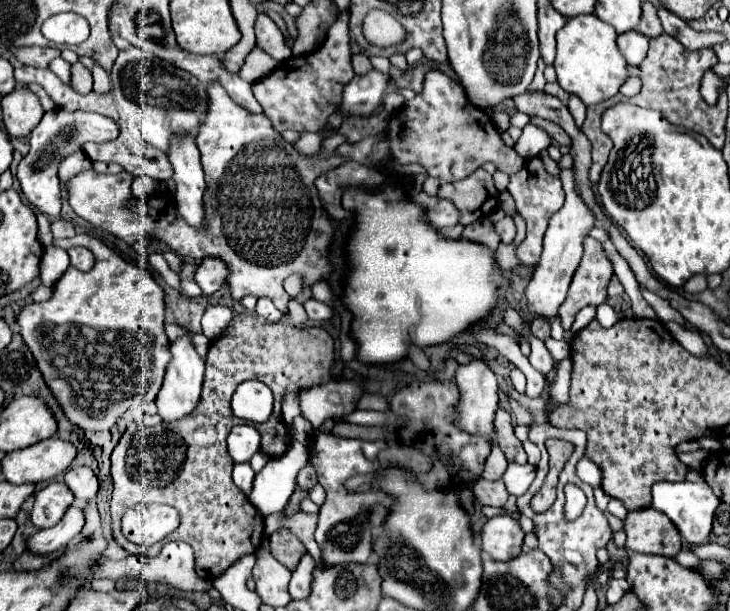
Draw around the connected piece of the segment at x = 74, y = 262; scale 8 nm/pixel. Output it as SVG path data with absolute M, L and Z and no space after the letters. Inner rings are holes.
M87 247L69 249L69 257L71 257L71 267L75 267L79 271L89 271L95 265L95 257Z

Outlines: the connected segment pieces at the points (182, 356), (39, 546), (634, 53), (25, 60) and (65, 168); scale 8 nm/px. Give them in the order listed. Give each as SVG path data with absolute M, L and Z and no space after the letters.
M181 335L175 341L171 341L169 351L171 351L171 361L165 369L165 379L155 399L159 415L163 417L165 423L171 423L173 419L181 419L197 407L201 395L201 383L203 383L203 359L197 355L189 335Z
M71 505L67 509L67 513L63 515L63 519L49 527L49 529L41 529L37 531L31 539L29 539L29 549L31 551L41 551L41 555L45 551L57 551L57 549L63 549L75 535L81 533L85 525L85 513L83 513L83 507L77 507L77 505Z
M639 31L621 33L617 37L617 45L623 51L623 57L627 59L629 65L639 65L641 59L645 59L645 55L649 51L649 39L645 35L641 35Z
M11 47L9 49L23 65L33 65L33 67L47 67L51 59L59 57L61 51L53 49L53 47Z
M75 151L73 155L65 157L59 167L61 183L65 185L65 179L69 179L69 175L77 175L77 171L83 171L83 169L91 169L91 161L87 159L87 155L83 151Z

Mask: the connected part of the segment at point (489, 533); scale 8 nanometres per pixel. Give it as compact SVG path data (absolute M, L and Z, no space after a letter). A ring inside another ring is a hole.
M495 515L481 527L481 549L495 561L509 561L523 547L523 531L511 515Z

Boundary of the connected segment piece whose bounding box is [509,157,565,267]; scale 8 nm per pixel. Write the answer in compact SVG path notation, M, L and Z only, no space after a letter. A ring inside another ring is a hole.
M533 157L533 159L527 159L525 161L523 169L517 175L511 175L509 193L515 199L517 211L527 221L527 237L523 239L523 243L517 245L517 259L525 267L537 265L537 259L541 257L541 243L543 243L545 227L547 227L551 215L557 213L563 207L563 201L565 201L565 193L563 193L561 181L545 171L545 167L543 167L543 163L541 163L539 157Z

